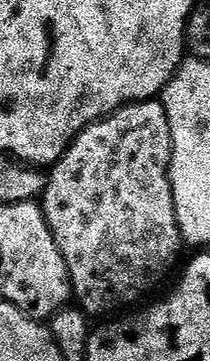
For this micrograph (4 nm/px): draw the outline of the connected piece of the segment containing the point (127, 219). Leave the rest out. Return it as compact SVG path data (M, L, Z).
M147 99L143 103L130 105L118 111L116 115L102 122L95 123L93 126L88 127L86 131L82 131L77 136L76 141L69 146L65 156L61 158L61 162L56 164L54 171L57 172L54 175L50 174L48 176L45 194L41 196L39 206L41 212L45 214L45 220L51 229L51 233L55 237L55 245L59 245L59 253L63 253L63 261L69 270L69 279L73 282L73 299L76 306L84 311L90 320L97 321L97 319L103 318L104 315L117 317L122 313L129 313L134 309L140 308L146 302L144 299L148 295L155 294L164 285L165 278L172 273L173 266L176 265L177 258L181 255L181 247L183 248L179 221L175 213L175 197L173 196L171 177L169 176L172 156L171 125L165 112L165 104L157 99Z

